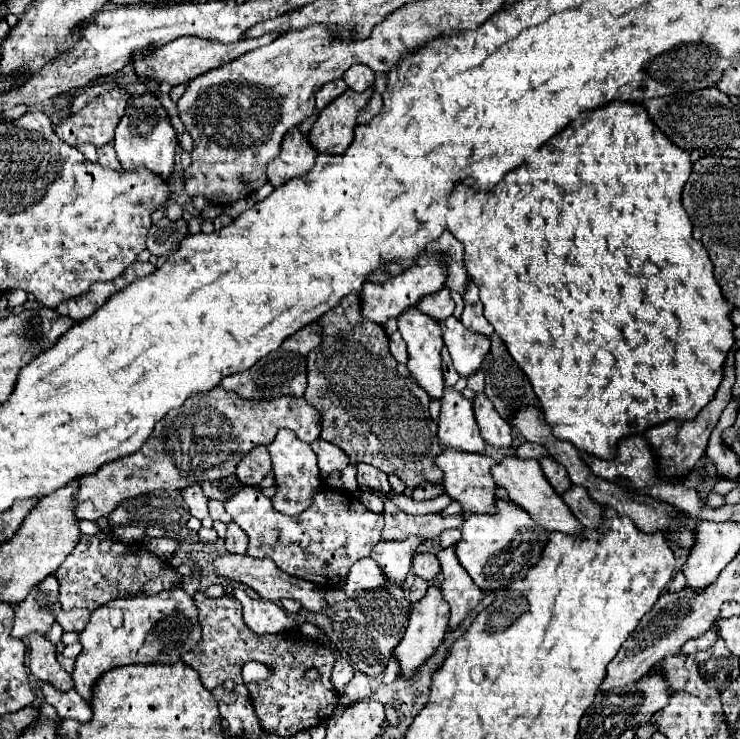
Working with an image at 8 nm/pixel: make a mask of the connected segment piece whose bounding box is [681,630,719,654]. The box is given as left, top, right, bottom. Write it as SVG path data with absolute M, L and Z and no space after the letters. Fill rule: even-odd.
M707 630L703 636L693 638L691 642L687 642L687 644L683 646L681 652L685 652L685 654L693 654L693 652L699 652L699 650L707 650L707 648L711 648L717 640L719 640L719 638L717 638L715 630Z

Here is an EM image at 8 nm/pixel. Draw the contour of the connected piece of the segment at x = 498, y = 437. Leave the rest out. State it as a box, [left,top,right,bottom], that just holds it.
[473,392,511,446]

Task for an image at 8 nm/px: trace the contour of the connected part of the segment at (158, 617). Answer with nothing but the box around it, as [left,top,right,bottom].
[71,566,201,702]

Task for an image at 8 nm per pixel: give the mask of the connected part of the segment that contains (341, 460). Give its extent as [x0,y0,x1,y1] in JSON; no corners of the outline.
[311,438,349,476]

